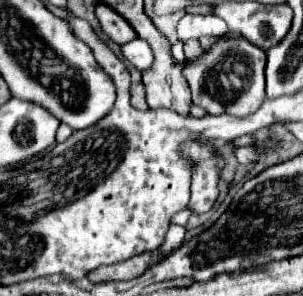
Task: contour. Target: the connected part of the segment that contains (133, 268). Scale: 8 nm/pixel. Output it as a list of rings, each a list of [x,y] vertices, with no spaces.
[[[150,252],[150,254],[140,254],[134,258],[128,258],[124,262],[118,262],[114,266],[100,266],[94,270],[94,274],[88,274],[90,280],[132,280],[138,278],[144,270],[148,270],[152,264],[158,260],[163,260],[167,255],[160,252]]]

